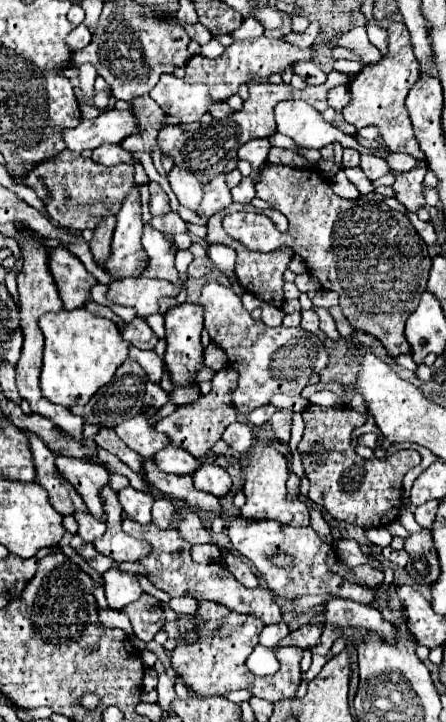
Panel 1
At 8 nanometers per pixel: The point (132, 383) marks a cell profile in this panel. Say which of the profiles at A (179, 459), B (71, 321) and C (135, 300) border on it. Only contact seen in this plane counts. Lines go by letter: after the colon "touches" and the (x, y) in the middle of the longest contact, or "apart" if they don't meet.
A: apart
B: touches (101, 387)
C: apart

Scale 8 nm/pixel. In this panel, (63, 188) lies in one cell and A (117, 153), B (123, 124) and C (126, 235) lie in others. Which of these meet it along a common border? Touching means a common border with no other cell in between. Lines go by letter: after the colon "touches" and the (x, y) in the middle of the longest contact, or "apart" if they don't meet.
A: touches (109, 165)
B: touches (72, 152)
C: touches (124, 199)

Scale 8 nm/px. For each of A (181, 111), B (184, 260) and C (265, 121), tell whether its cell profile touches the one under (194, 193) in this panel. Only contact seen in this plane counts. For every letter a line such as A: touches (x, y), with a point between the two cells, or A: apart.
A: apart
B: apart
C: touches (189, 170)

